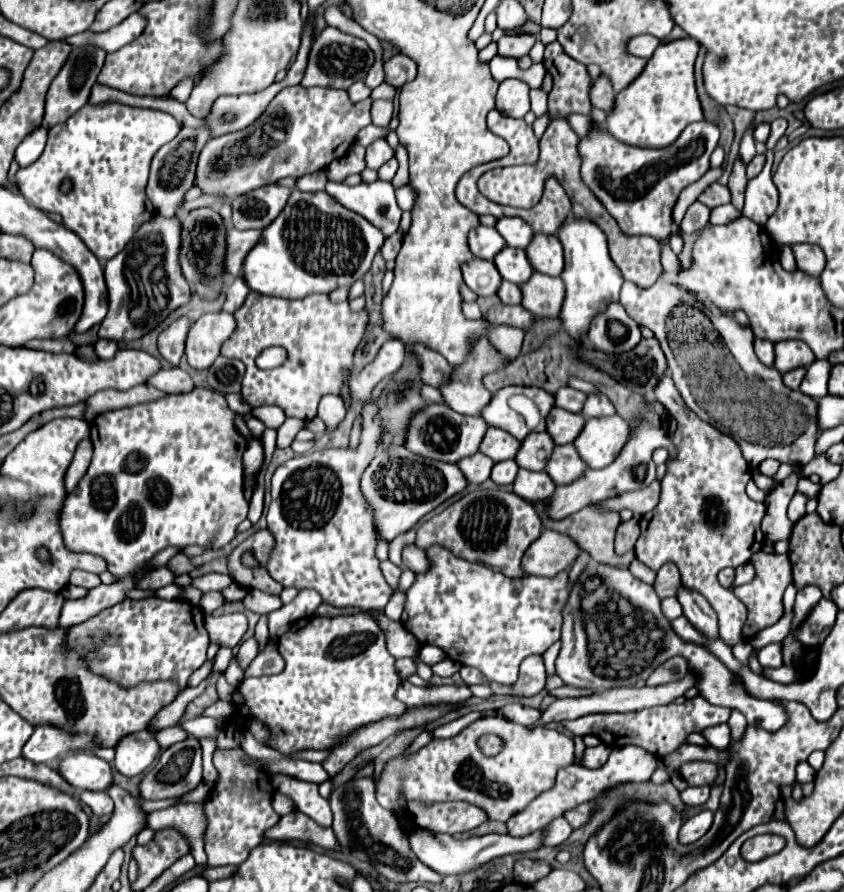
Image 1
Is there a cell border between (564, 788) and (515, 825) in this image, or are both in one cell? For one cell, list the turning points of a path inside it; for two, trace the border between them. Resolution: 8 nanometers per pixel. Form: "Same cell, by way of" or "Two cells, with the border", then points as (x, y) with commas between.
Same cell, by way of (539, 802)

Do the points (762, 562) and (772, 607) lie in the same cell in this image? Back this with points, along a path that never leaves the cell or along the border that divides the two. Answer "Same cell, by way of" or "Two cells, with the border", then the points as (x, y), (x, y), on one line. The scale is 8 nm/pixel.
Same cell, by way of (774, 599)

